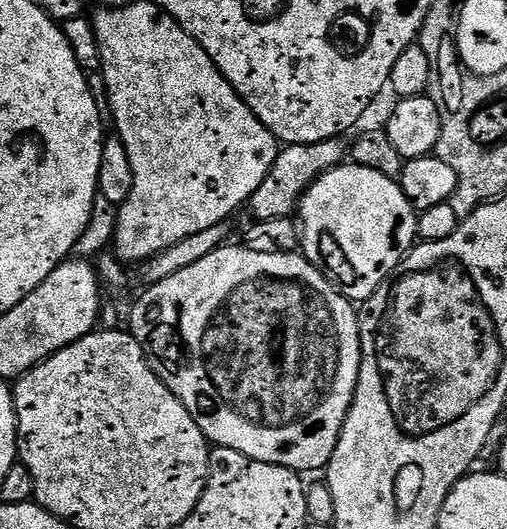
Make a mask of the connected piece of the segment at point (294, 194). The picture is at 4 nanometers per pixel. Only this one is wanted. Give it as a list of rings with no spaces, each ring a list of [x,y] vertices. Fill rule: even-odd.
[[[331,137],[318,143],[306,143],[305,145],[284,145],[274,159],[274,167],[262,179],[258,191],[249,199],[246,206],[247,212],[253,213],[257,222],[268,221],[272,218],[291,218],[299,210],[300,200],[304,193],[316,180],[345,164],[350,149],[347,144],[343,145],[340,137]]]

